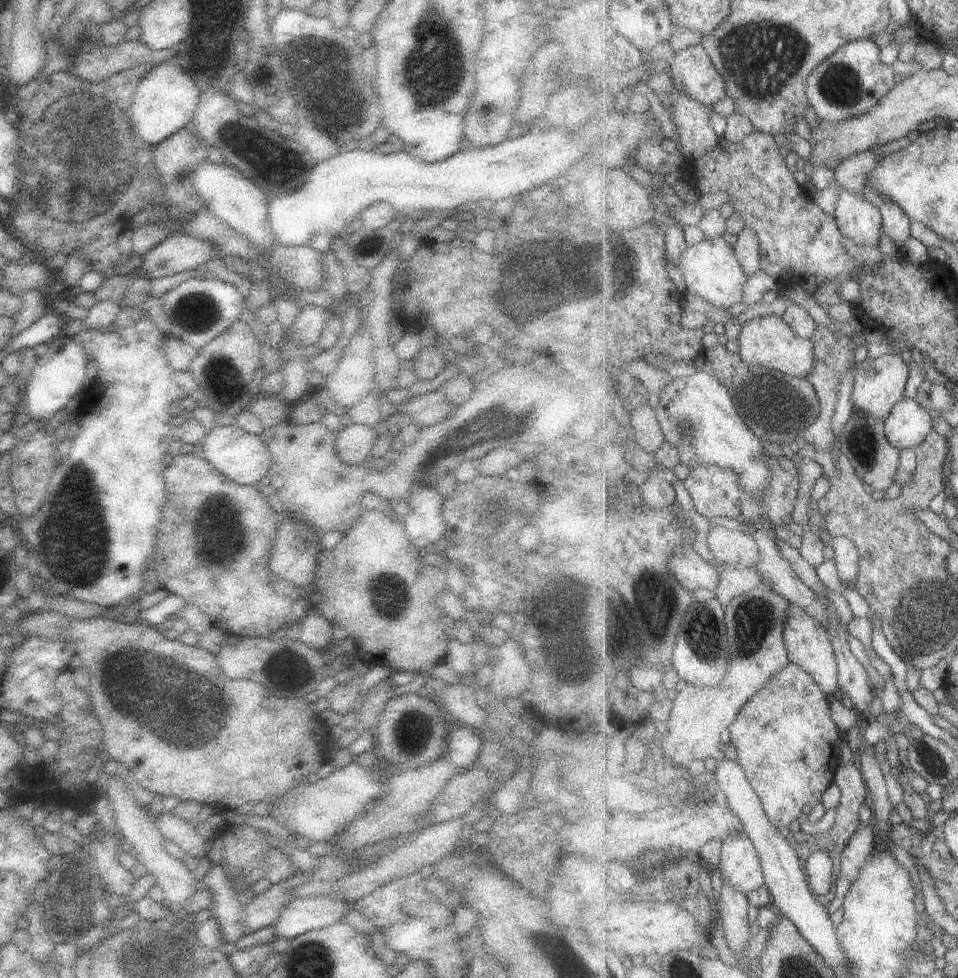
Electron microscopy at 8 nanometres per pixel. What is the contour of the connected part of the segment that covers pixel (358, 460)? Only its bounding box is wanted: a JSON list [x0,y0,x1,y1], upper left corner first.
[336,423,381,465]

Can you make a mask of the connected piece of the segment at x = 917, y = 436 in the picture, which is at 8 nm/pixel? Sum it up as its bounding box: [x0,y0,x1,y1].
[885,397,935,450]

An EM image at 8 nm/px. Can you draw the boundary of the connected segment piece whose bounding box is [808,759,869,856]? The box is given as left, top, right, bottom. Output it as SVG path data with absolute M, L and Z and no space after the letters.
M856 759L840 766L834 782L842 794L836 821L827 832L815 834L808 841L811 848L842 856L851 838L863 828L859 810L868 804L868 789Z

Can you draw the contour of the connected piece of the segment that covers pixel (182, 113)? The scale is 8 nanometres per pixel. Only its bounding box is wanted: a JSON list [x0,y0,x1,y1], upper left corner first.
[129,60,200,147]

